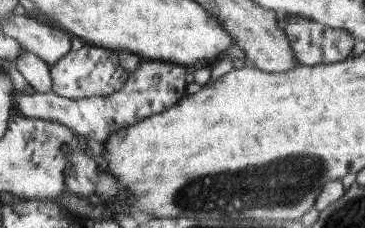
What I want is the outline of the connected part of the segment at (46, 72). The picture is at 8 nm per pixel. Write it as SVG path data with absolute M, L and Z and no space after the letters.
M22 51L16 67L36 92L46 93L53 88L52 71L49 65L46 65L46 62L36 57L34 53Z

